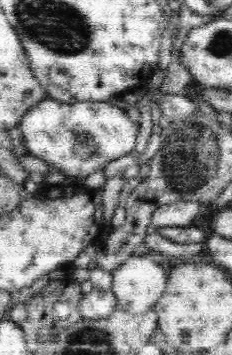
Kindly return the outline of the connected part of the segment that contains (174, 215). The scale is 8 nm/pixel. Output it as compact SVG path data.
M179 201L164 204L152 212L152 224L160 227L183 227L194 224L199 218L200 203Z

